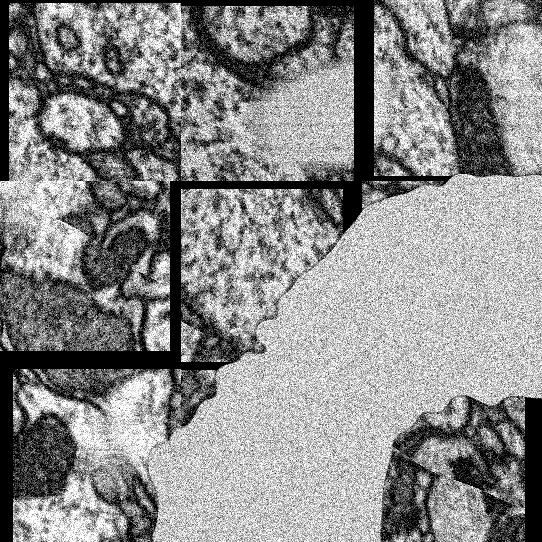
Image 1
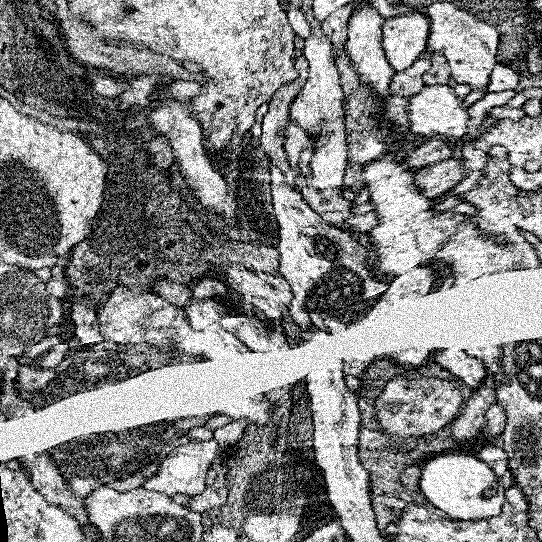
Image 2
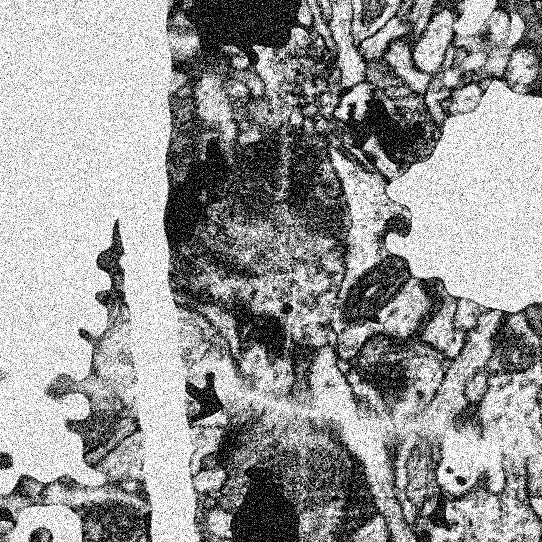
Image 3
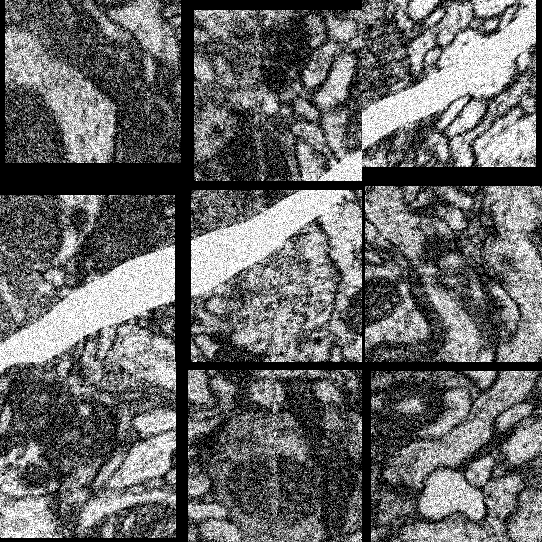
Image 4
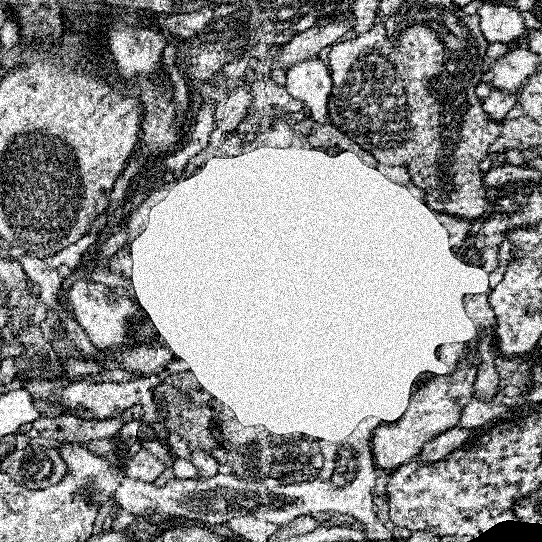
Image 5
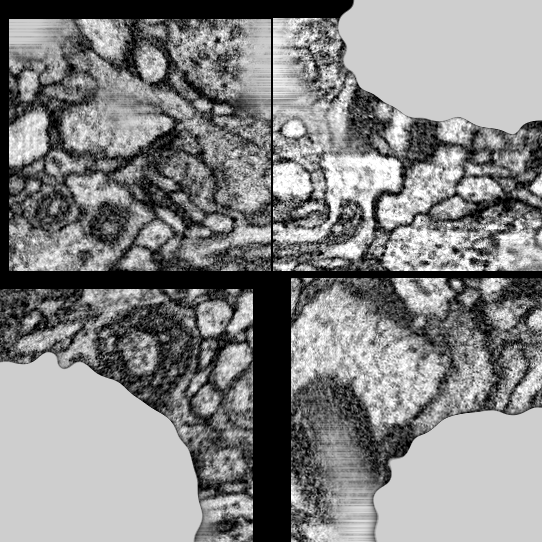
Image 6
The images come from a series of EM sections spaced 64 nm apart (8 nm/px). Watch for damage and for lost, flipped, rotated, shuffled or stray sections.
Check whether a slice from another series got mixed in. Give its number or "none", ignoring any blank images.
1

